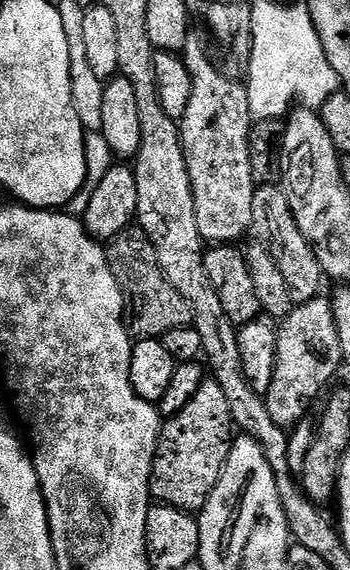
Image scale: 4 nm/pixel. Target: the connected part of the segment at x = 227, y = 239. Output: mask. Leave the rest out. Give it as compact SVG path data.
M191 43L186 46L185 60L187 62L187 70L189 71L189 75L193 79L193 95L189 95L189 107L185 107L185 115L178 122L178 126L179 138L183 140L183 154L185 155L185 163L187 164L187 170L189 171L189 179L191 180L191 186L193 187L193 199L195 200L195 214L197 215L197 227L199 228L199 236L202 237L204 242L207 243L239 243L239 240L241 240L247 232L252 232L253 226L255 224L255 220L253 219L253 195L255 194L257 188L257 182L255 176L253 175L253 171L251 170L251 151L253 148L253 118L251 116L251 112L249 111L249 95L247 94L247 87L242 80L233 77L226 77L226 75L224 75L223 73L222 68L220 68L220 66L216 64L216 62L214 65L214 63L211 62L205 54L203 54L203 49L199 45L194 45L194 43Z

